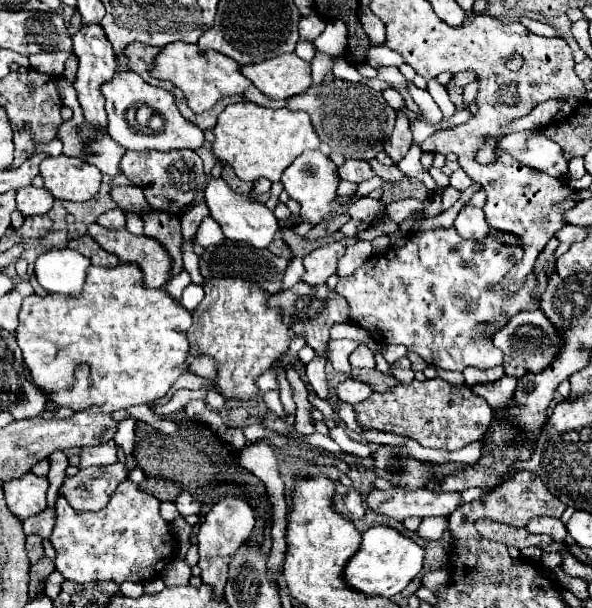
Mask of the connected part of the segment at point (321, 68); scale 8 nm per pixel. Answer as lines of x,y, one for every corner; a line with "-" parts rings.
318,51
318,53
316,53
316,57
312,59
312,81
314,81
314,85
322,83
324,75
326,75
326,73
330,73
330,71
334,69
334,65
336,65
336,63
338,63
338,57

